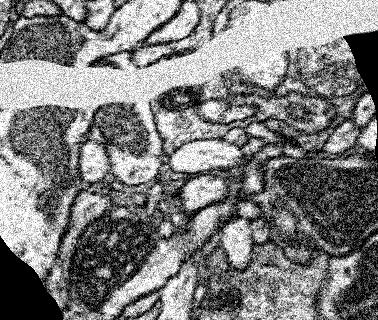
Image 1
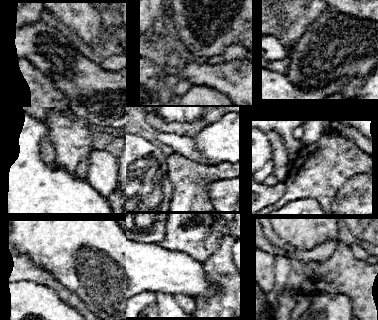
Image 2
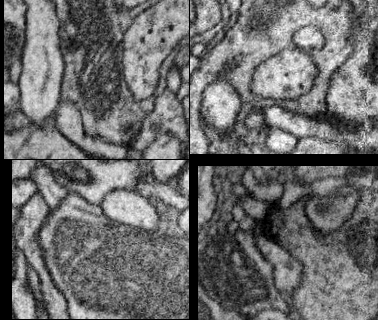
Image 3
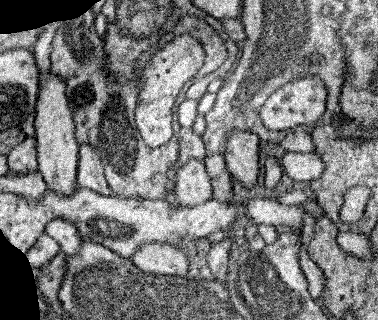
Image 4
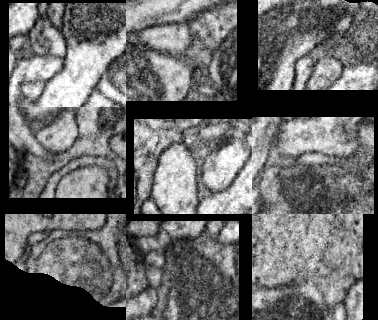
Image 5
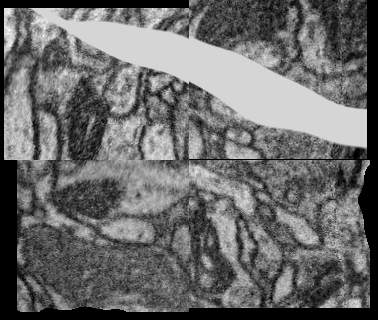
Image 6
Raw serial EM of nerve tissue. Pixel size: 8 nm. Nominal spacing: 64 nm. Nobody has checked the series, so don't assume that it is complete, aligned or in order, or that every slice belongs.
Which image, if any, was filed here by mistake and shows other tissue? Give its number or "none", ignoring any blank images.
none

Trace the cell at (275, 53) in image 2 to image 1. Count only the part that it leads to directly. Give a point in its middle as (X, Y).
(260, 229)

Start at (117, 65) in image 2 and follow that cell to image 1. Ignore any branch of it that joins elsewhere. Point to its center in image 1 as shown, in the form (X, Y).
(139, 307)

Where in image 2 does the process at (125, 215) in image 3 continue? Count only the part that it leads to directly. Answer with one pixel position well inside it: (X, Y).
(101, 172)

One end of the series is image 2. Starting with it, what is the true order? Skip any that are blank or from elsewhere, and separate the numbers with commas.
2, 5, 1, 6, 4, 3

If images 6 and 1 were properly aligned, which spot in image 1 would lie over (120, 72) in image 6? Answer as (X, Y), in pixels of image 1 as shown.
(251, 98)

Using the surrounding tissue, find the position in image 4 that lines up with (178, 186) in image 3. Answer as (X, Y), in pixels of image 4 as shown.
(200, 224)

